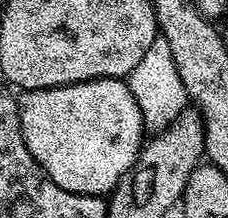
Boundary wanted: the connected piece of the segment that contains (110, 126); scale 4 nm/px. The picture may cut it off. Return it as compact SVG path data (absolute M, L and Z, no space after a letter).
M124 79L84 80L62 88L34 88L19 100L21 137L49 179L82 196L109 194L137 163L145 121Z

